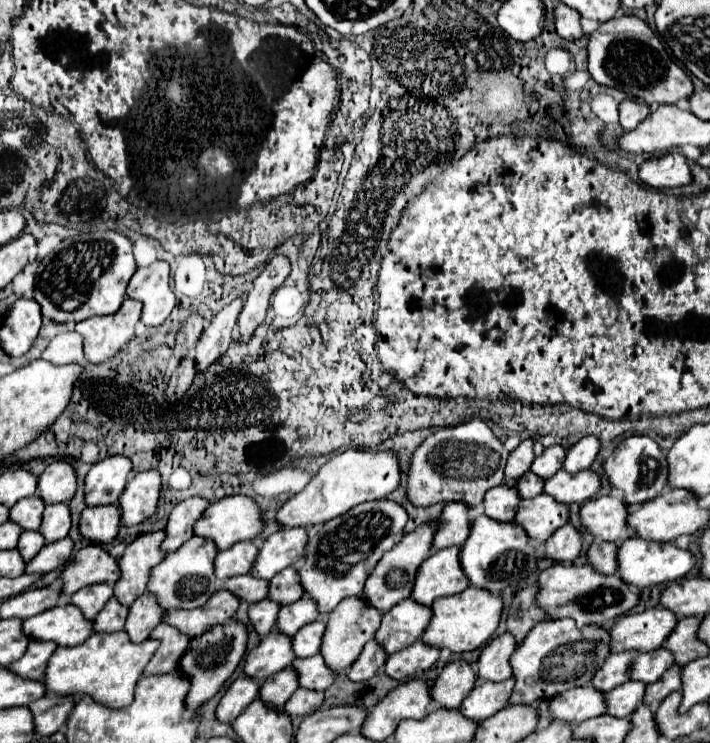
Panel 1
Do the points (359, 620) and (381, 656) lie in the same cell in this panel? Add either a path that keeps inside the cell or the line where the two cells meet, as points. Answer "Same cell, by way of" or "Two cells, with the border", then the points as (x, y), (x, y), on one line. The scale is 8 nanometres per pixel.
Two cells, with the border (345, 672), (350, 669), (353, 662), (357, 661), (365, 644), (375, 637)

